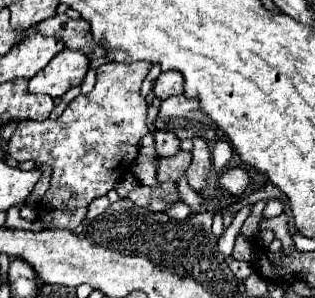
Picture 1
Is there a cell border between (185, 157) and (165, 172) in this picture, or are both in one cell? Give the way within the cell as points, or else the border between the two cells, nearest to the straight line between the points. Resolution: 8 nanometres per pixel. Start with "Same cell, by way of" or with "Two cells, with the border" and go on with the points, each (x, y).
Same cell, by way of (174, 166)

